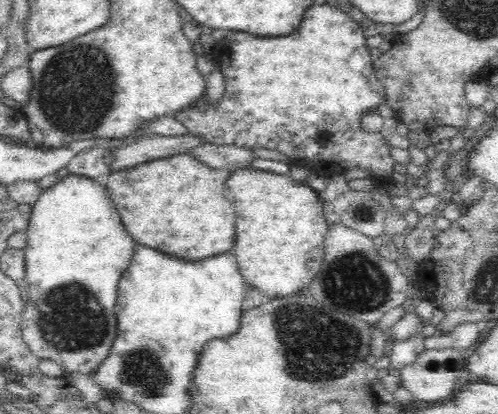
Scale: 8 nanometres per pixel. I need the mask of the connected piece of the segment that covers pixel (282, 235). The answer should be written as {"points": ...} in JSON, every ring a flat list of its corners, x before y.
{"points":[[251,166,241,167,236,169,231,174,225,175,226,186,225,194,227,199,229,199,236,213,236,233,235,236,235,252,233,255,236,257,236,261,239,265,239,272,242,274,242,278,248,288,257,291,257,295,263,299,287,299,291,296,296,296,303,290,307,288,309,284,315,279,315,275,321,270,322,262,324,259,324,240,327,234,327,230,330,228,330,224,326,221,324,204,322,199,320,199,320,194,318,193,319,185,309,187,300,182,297,182,295,179,289,175,283,174,273,174,271,172,265,172,253,168]]}

